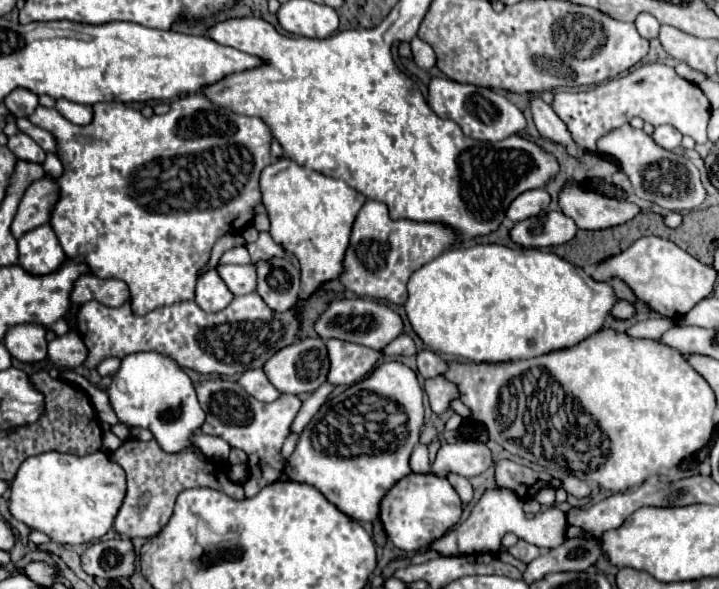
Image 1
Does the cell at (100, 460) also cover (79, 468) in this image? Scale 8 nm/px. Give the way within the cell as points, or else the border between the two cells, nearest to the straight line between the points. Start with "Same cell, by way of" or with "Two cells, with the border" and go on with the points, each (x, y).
Same cell, by way of (90, 464)

